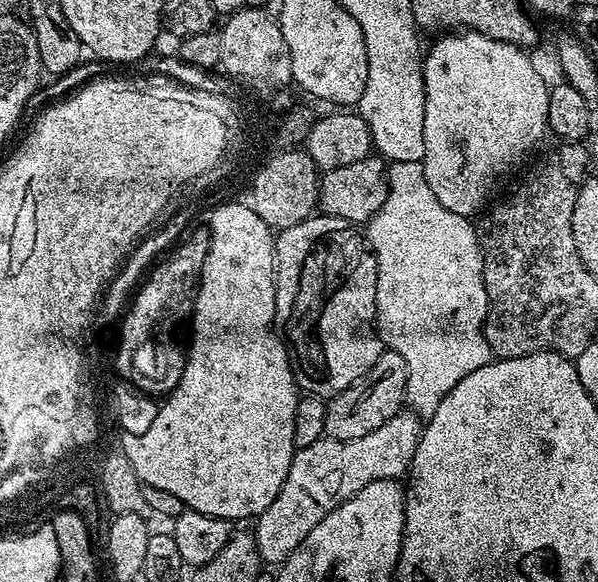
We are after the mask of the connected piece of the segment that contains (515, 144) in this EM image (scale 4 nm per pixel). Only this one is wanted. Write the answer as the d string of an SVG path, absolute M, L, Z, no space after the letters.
M475 30L446 32L435 38L438 39L430 50L428 46L422 59L424 156L421 164L432 196L448 212L474 216L491 201L490 193L497 188L498 181L541 140L542 133L547 133L550 86L523 47L492 40Z

